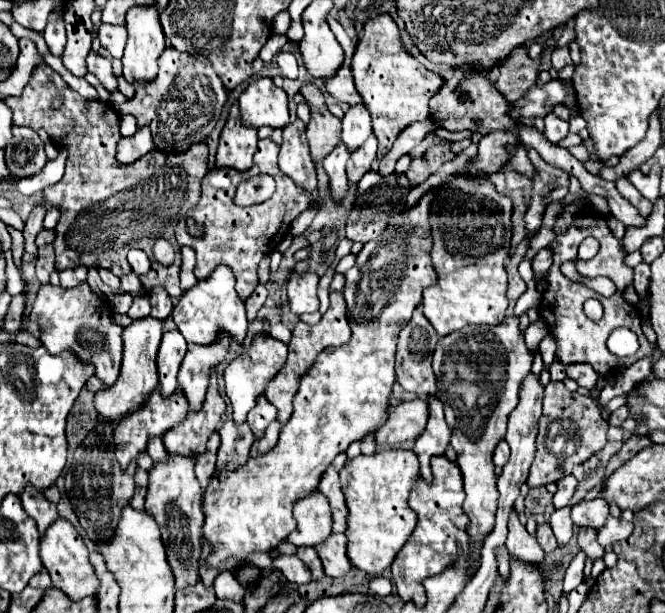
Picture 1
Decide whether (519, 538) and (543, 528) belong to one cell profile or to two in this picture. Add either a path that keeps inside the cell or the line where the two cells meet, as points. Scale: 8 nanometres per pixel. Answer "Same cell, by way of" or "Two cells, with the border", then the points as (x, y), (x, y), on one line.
Two cells, with the border (536, 536), (538, 543), (540, 543), (540, 545), (544, 548), (544, 551), (546, 552)

